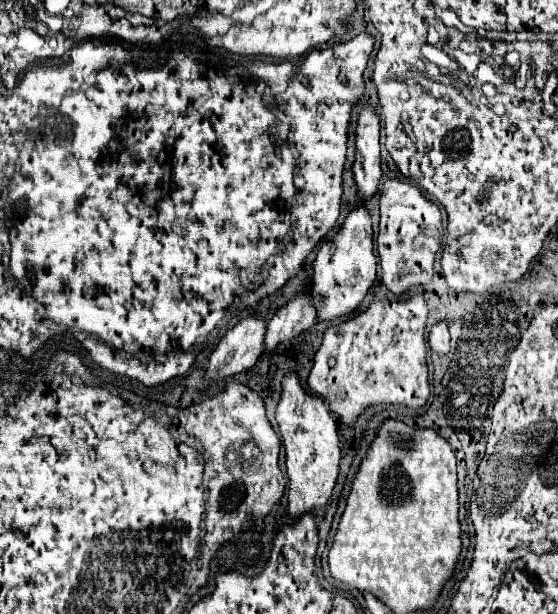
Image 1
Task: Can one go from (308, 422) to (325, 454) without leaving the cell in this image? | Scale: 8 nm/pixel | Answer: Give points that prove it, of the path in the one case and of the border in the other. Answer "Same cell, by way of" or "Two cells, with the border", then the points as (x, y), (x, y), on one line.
Same cell, by way of (317, 438)

